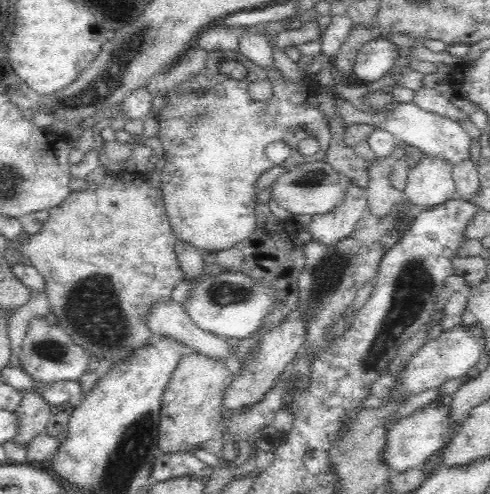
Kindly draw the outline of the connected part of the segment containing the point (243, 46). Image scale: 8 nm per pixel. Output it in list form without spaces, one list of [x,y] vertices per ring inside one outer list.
[[[243,27],[238,41],[239,56],[252,60],[264,71],[276,70],[273,64],[272,47],[264,35],[248,31]]]

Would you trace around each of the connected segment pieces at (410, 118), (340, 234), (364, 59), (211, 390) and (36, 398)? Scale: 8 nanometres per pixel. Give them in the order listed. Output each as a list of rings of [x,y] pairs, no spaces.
[[[414,101],[399,103],[396,108],[388,111],[388,116],[379,128],[394,135],[400,142],[420,149],[424,154],[440,157],[453,166],[470,158],[470,143],[472,139],[458,121],[438,115],[434,112],[420,109]]]
[[[350,183],[342,204],[324,215],[312,215],[308,228],[313,240],[334,248],[336,242],[346,240],[354,232],[358,220],[368,212],[365,190]]]
[[[384,38],[364,44],[354,62],[353,77],[356,83],[368,84],[382,78],[394,67],[396,54],[396,45]]]
[[[196,351],[185,354],[176,364],[162,395],[158,424],[159,453],[190,452],[201,444],[221,435],[222,394],[234,374],[226,363],[220,363]]]
[[[30,389],[23,394],[16,410],[18,417],[18,434],[12,438],[14,442],[27,446],[34,436],[45,432],[50,420],[50,405],[38,395],[38,391]]]

